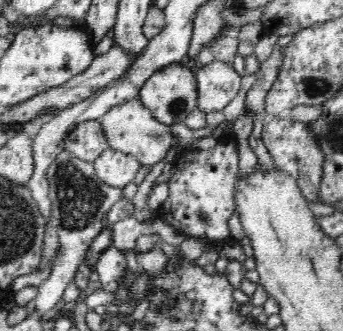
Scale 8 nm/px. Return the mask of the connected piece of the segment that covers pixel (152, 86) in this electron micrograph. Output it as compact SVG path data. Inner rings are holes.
M174 62L164 66L143 84L138 98L159 122L167 126L183 122L185 117L197 107L197 79L194 65Z

